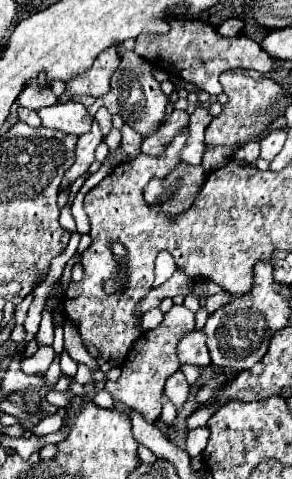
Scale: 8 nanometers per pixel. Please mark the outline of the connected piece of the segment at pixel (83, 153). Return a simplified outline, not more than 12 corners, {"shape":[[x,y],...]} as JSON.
{"shape":[[98,122],[78,138],[76,160],[64,174],[60,192],[88,172],[102,142]]}

